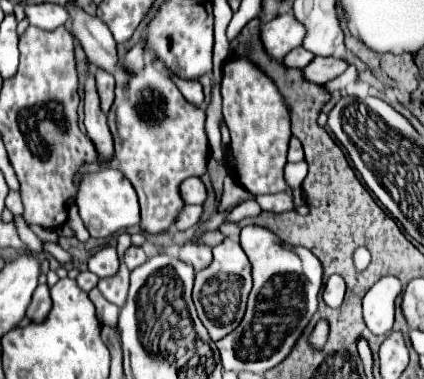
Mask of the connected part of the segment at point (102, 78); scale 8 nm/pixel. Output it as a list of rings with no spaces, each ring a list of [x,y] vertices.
[[[96,69],[96,83],[98,83],[100,99],[102,99],[102,111],[108,113],[114,101],[114,77],[104,69]]]

